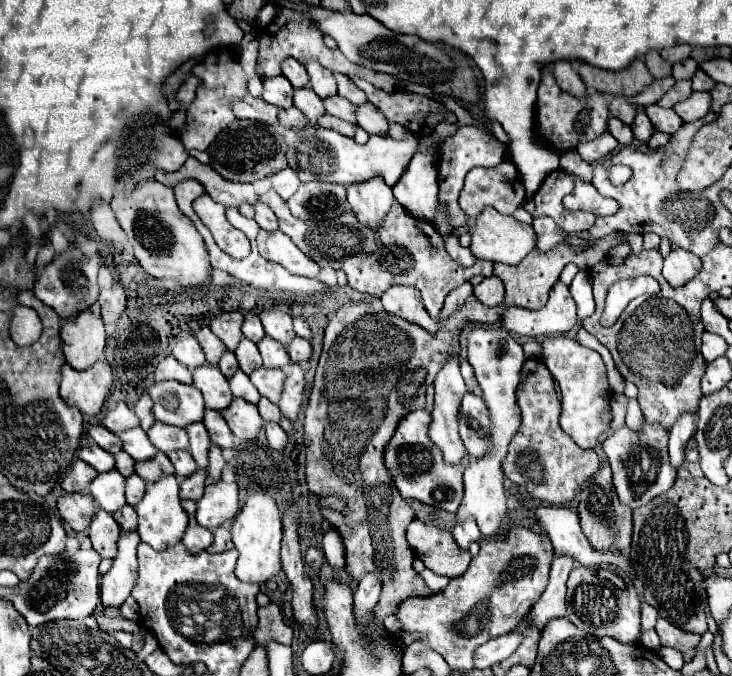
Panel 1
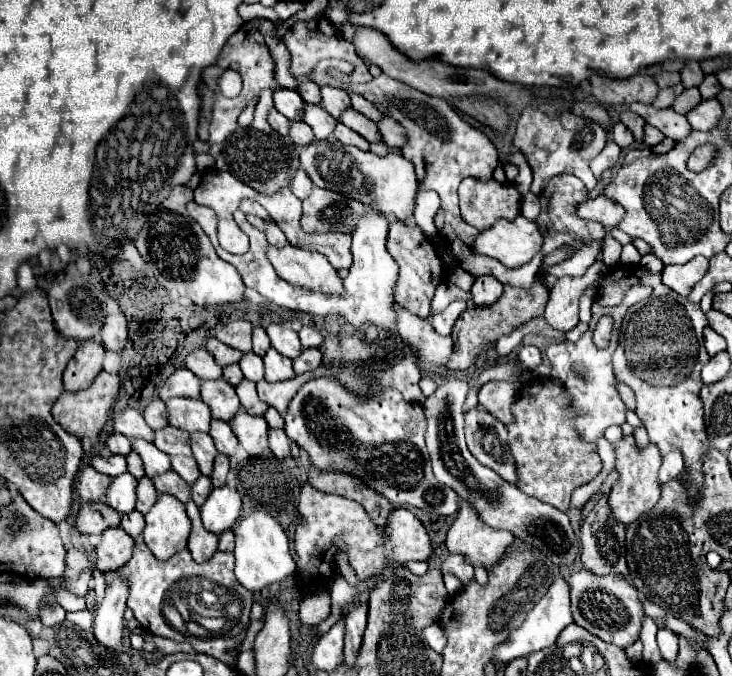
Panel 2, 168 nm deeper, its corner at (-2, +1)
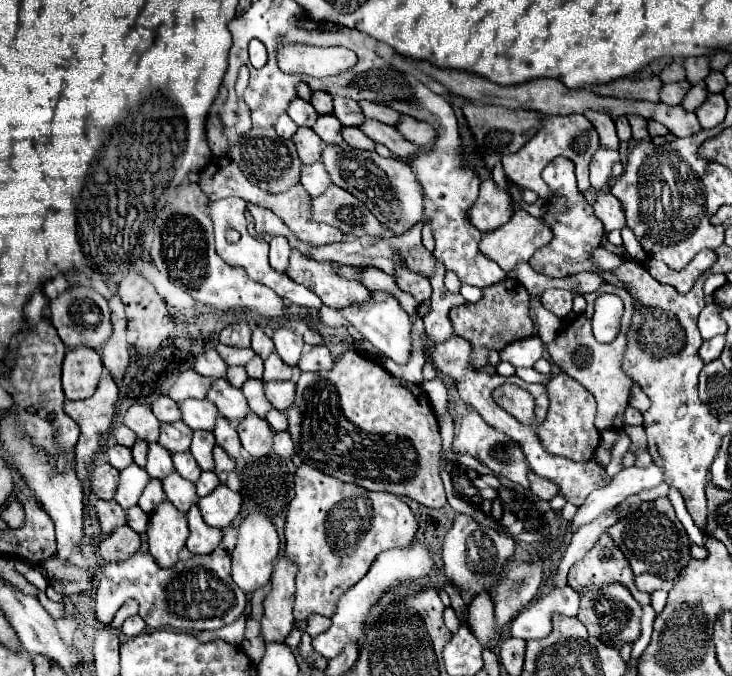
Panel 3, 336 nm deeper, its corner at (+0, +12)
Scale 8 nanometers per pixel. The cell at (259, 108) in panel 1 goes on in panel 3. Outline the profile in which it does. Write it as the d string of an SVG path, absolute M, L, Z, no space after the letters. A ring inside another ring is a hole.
M281 114L281 116L279 116L279 122L277 122L275 126L279 128L277 134L279 134L281 138L291 138L291 136L295 134L295 130L297 130L297 124L295 124L287 114Z

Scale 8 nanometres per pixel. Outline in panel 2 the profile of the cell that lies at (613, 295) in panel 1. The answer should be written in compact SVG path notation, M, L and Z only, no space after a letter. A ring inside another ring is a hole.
M637 285L637 287L631 287L625 297L623 297L623 303L619 303L617 307L601 307L599 303L593 305L591 313L593 313L593 319L589 323L589 330L587 333L583 333L579 337L579 341L575 343L564 340L563 343L553 343L549 345L547 349L547 359L551 363L551 377L555 379L561 379L561 383L565 385L565 389L571 393L573 397L573 407L581 413L581 421L575 421L577 423L577 431L581 433L581 437L585 441L595 441L599 437L603 437L605 429L611 427L611 425L623 425L625 423L625 405L617 393L617 379L613 375L613 367L611 367L611 355L617 347L617 339L619 339L619 329L621 329L621 323L623 323L623 317L627 313L629 307L635 305L637 301L645 299L652 294L651 287L643 287L643 285ZM603 313L609 313L613 315L615 319L615 329L613 329L613 339L611 339L611 345L607 349L597 349L593 347L593 331L599 317Z

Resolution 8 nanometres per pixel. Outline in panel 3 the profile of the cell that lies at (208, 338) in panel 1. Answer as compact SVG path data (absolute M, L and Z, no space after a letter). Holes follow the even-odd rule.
M221 342L217 344L217 352L229 366L245 366L247 360L251 360L251 356L255 356L255 352L251 348L231 348Z

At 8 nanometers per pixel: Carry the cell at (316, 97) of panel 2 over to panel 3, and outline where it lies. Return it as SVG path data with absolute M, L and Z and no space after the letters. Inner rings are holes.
M313 92L311 94L311 104L319 114L333 114L331 96L327 92Z

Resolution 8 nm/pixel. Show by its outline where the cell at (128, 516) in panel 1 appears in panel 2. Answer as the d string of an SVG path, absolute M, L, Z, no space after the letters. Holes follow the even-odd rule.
M131 511L129 515L123 515L121 517L121 527L135 539L143 533L143 527L145 527L145 521L143 521L143 515L139 511Z

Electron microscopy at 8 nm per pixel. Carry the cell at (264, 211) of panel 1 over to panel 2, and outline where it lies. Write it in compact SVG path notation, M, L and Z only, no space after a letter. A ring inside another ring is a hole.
M265 221L265 225L267 225L265 235L267 235L269 245L273 245L273 247L277 247L277 249L285 247L285 245L287 245L287 237L283 235L283 231L281 231L275 223L271 223L271 221Z

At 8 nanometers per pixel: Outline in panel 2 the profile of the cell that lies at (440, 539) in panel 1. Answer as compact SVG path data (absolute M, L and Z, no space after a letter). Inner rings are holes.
M303 483L299 495L301 523L295 529L295 563L297 583L307 583L311 589L325 589L335 577L335 557L339 551L347 553L349 565L359 579L379 575L395 561L427 561L433 553L429 535L423 523L407 509L397 507L389 513L385 527L371 521L367 511L351 499L317 491L311 483Z

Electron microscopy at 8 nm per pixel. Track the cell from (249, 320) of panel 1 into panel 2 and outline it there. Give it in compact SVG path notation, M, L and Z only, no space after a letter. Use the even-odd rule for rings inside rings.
M255 327L253 329L253 353L263 357L269 347L271 347L271 343L269 343L269 337L267 337L265 329L263 327Z

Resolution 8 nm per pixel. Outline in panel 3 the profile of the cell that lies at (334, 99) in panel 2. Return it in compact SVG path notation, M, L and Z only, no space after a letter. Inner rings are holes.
M333 96L333 114L343 126L359 126L363 122L363 112L359 104L345 96Z

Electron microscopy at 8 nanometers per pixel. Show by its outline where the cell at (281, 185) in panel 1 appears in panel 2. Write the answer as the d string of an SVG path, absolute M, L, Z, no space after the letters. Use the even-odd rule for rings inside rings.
M297 171L297 175L293 177L293 181L289 183L289 189L299 197L299 199L307 199L309 195L311 195L311 191L313 191L313 187L315 187L315 183L311 181L311 177L305 173L305 171Z

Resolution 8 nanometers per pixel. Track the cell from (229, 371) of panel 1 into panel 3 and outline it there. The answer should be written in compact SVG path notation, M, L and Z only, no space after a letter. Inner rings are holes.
M227 368L227 380L233 384L233 386L237 386L237 388L241 388L243 386L243 382L247 380L249 376L247 376L247 372L245 372L245 368Z

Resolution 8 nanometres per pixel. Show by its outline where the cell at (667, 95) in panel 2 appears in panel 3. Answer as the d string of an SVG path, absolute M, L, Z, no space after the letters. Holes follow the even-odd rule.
M687 80L673 82L673 84L667 84L667 86L661 88L659 98L661 98L661 102L665 102L665 104L669 104L669 106L675 106L675 104L679 104L679 102L683 100L683 96L687 94L689 88L691 88L691 84L689 84Z

